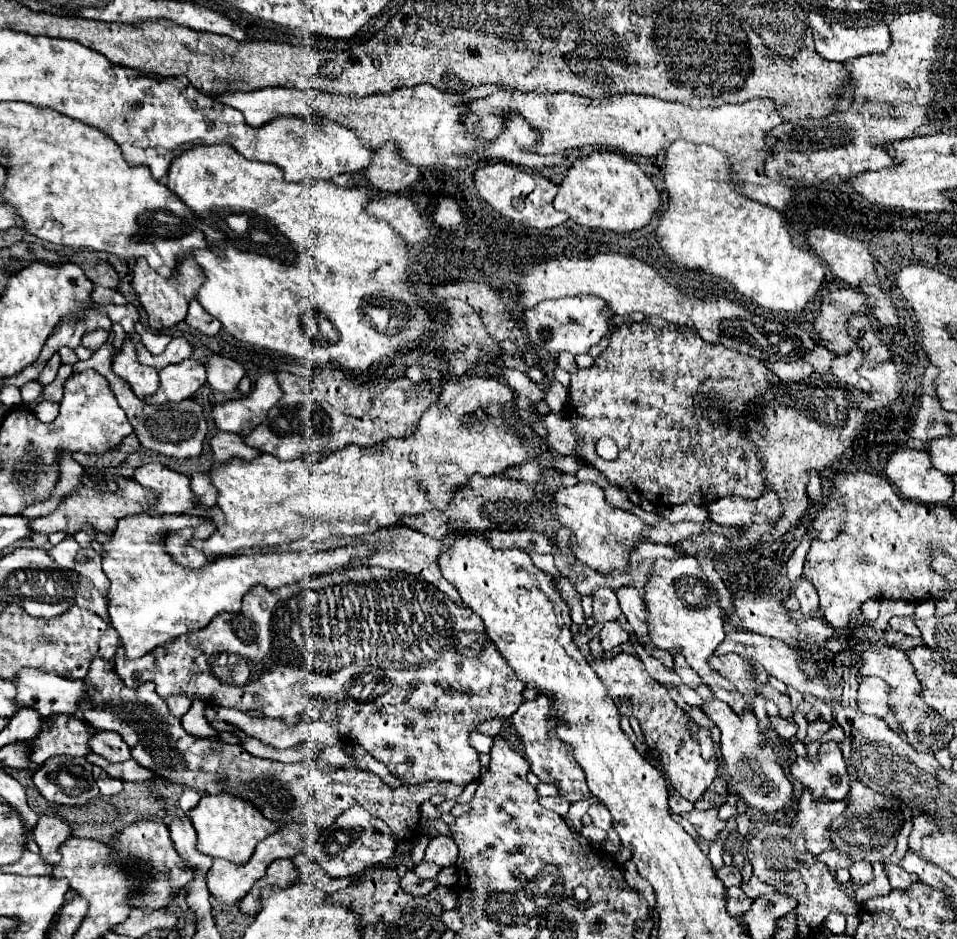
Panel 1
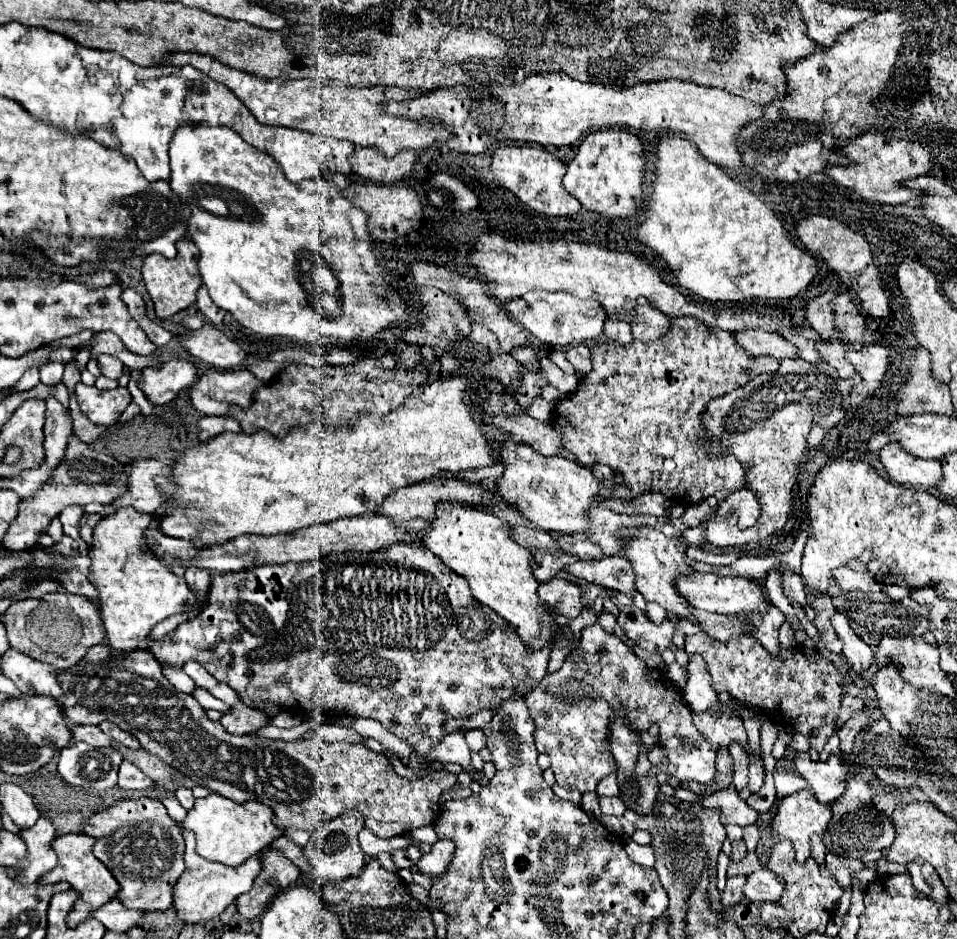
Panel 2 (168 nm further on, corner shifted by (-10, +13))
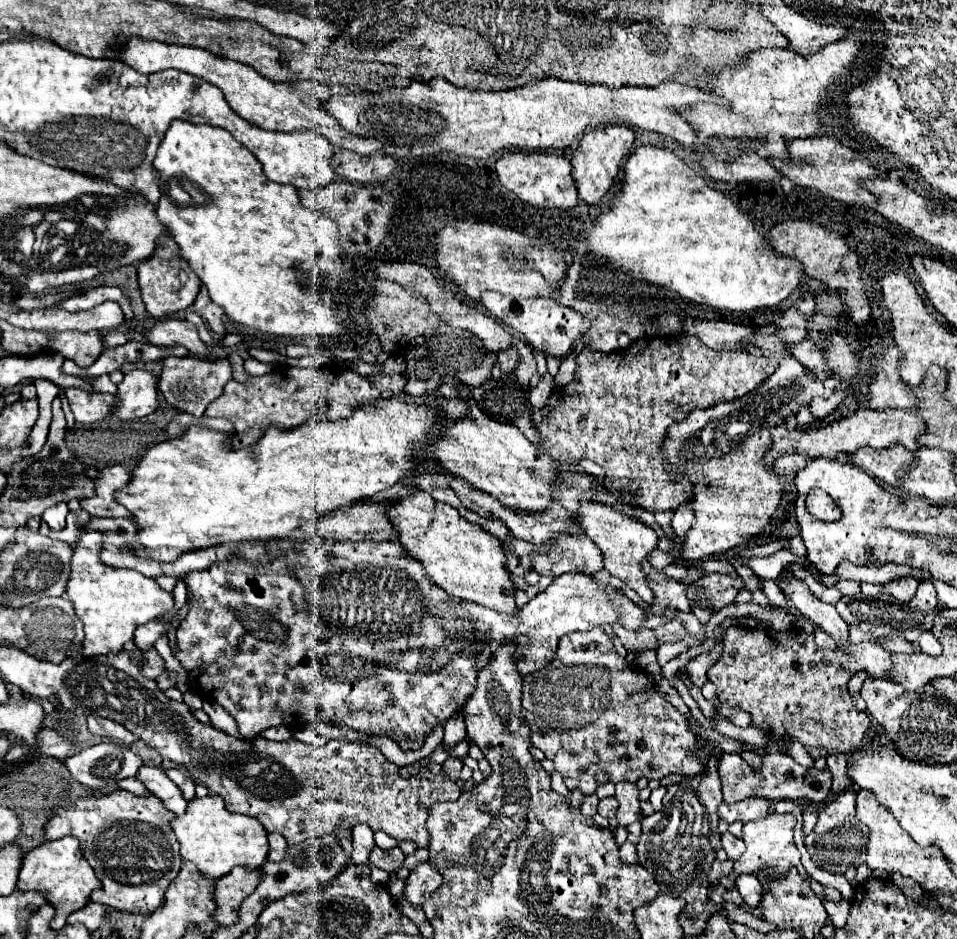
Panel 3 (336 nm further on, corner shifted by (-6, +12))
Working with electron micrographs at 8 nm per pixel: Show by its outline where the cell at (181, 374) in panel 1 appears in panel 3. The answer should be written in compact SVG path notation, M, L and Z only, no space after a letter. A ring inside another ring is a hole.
M132 370L118 384L122 404L114 408L114 416L122 422L138 420L158 408L158 376L146 370Z

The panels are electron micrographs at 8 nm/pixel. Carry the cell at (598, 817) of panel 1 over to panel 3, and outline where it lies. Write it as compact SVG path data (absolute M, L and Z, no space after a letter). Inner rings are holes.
M604 798L598 804L598 814L604 816L604 818L614 818L616 816L616 808L618 808L616 798Z

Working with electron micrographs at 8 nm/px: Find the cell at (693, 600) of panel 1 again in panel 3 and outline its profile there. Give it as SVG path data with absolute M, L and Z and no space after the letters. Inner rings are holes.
M582 502L582 508L576 514L576 522L582 528L582 532L602 550L606 570L612 576L618 576L620 580L624 580L632 590L638 592L638 596L644 602L650 604L654 594L652 594L652 590L650 590L650 586L646 582L642 562L646 562L648 556L658 546L656 532L652 528L648 528L646 524L642 524L640 520L636 520L636 518L632 518L628 514L616 512L614 508L610 508L606 504L600 504L600 502Z

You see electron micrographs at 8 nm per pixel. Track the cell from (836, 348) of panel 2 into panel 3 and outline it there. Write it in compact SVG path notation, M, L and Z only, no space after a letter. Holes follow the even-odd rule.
M804 340L804 342L800 342L800 344L792 344L792 346L790 346L790 354L792 354L800 364L804 364L806 370L810 370L812 374L816 374L820 380L832 376L832 372L828 370L828 366L826 366L826 362L824 362L824 352L822 352L812 340Z

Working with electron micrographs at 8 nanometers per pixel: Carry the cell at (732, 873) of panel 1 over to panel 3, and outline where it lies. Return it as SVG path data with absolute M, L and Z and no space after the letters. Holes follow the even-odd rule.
M730 832L722 834L722 848L726 850L726 854L728 854L730 860L736 860L736 858L740 858L744 854L744 842L742 842L742 838L736 838Z

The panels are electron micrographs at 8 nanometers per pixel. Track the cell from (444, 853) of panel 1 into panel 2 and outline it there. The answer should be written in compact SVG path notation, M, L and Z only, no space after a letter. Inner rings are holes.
M436 841L428 855L422 855L416 863L418 871L426 877L442 875L452 861L452 841Z

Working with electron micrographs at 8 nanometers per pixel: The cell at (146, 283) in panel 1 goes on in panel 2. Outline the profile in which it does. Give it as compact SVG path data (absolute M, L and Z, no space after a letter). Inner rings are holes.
M182 237L180 241L176 241L176 249L178 249L178 255L174 259L166 259L162 255L148 255L142 265L142 279L146 283L146 291L150 293L150 297L154 301L156 315L160 319L172 317L174 313L190 307L196 301L198 287L202 285L200 273L198 273L196 245L188 237Z

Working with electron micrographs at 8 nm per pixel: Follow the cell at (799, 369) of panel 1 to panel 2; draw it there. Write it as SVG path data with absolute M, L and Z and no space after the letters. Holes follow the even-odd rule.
M746 329L746 331L736 331L734 333L736 343L744 347L750 355L768 355L774 359L790 359L798 357L796 347L782 339L778 333L770 333L764 329Z

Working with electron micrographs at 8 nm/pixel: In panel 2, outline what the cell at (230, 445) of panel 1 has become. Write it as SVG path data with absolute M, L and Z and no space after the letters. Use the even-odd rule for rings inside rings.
M220 415L220 417L202 417L198 423L198 439L200 441L208 441L210 437L216 437L224 431L240 431L240 425L236 419L228 417L228 415Z

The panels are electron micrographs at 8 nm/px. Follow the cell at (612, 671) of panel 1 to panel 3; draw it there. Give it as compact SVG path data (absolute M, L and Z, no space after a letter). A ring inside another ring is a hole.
M596 626L592 630L586 630L586 632L572 632L572 634L566 634L564 638L560 638L560 644L558 644L558 652L554 656L554 660L544 668L544 670L538 670L538 672L532 672L528 676L524 676L524 694L522 694L522 716L524 720L530 724L532 732L530 732L530 742L540 748L546 758L550 758L556 766L556 770L562 774L564 778L564 784L570 788L570 790L580 790L582 794L592 794L596 792L596 786L598 784L592 784L596 782L594 776L598 772L606 772L610 776L610 782L618 784L618 782L636 782L638 778L646 776L646 778L656 778L656 780L662 780L664 776L668 774L682 774L682 776L696 776L696 774L704 774L704 762L698 758L698 750L696 750L696 734L690 732L688 728L688 722L686 718L656 690L654 686L654 680L648 678L648 674L644 674L642 670L630 666L622 656L616 654L614 650L614 644L612 640L608 638L608 634Z

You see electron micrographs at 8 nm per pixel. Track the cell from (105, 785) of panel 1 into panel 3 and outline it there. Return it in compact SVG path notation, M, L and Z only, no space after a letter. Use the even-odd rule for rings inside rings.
M142 766L138 770L138 774L136 774L136 780L140 780L156 798L160 798L168 810L172 810L176 814L184 814L188 802L182 798L182 792L166 776L164 770L150 768L150 766Z

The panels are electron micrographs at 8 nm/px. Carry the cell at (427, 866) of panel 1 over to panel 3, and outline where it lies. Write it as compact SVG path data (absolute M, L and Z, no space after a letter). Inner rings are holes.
M396 846L390 850L382 850L382 848L374 848L370 854L370 862L386 872L396 872L398 868L402 868L404 864L404 852Z

